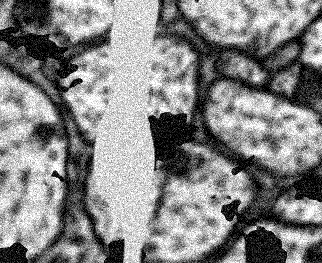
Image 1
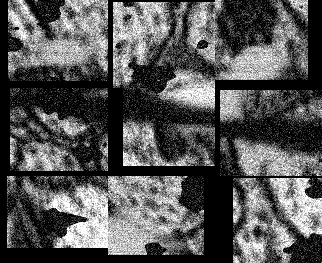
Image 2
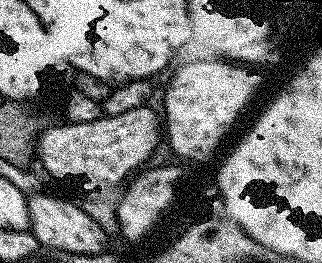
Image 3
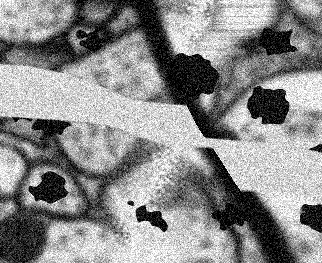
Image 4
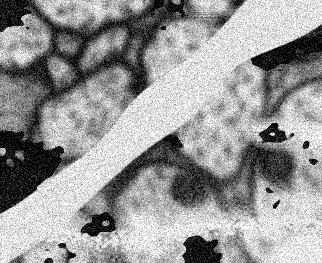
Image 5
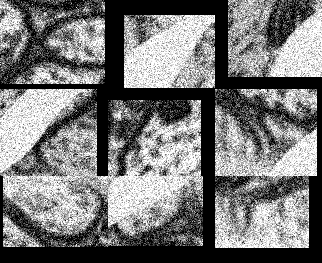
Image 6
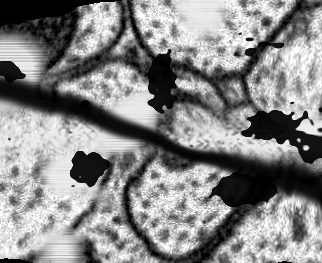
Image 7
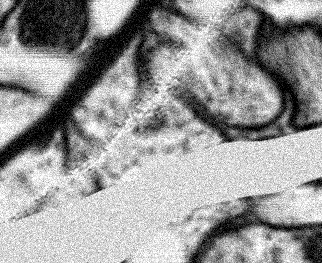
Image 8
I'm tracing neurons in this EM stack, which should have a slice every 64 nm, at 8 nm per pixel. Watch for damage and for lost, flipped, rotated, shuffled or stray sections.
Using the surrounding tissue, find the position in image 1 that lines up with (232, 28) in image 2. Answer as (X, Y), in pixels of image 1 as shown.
(43, 16)

